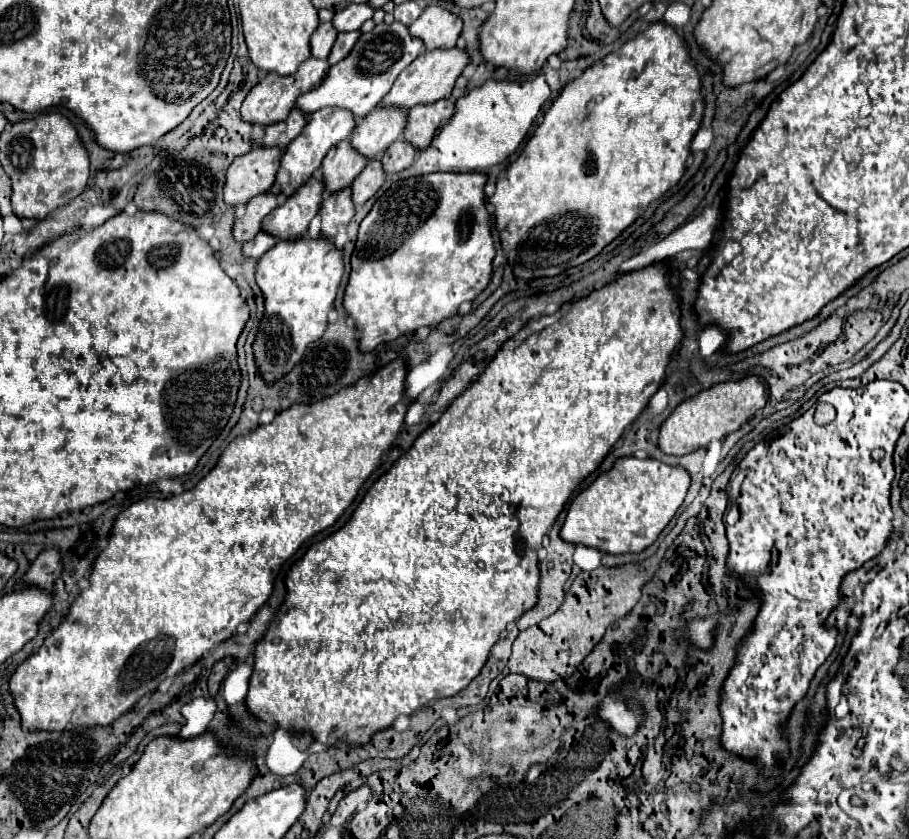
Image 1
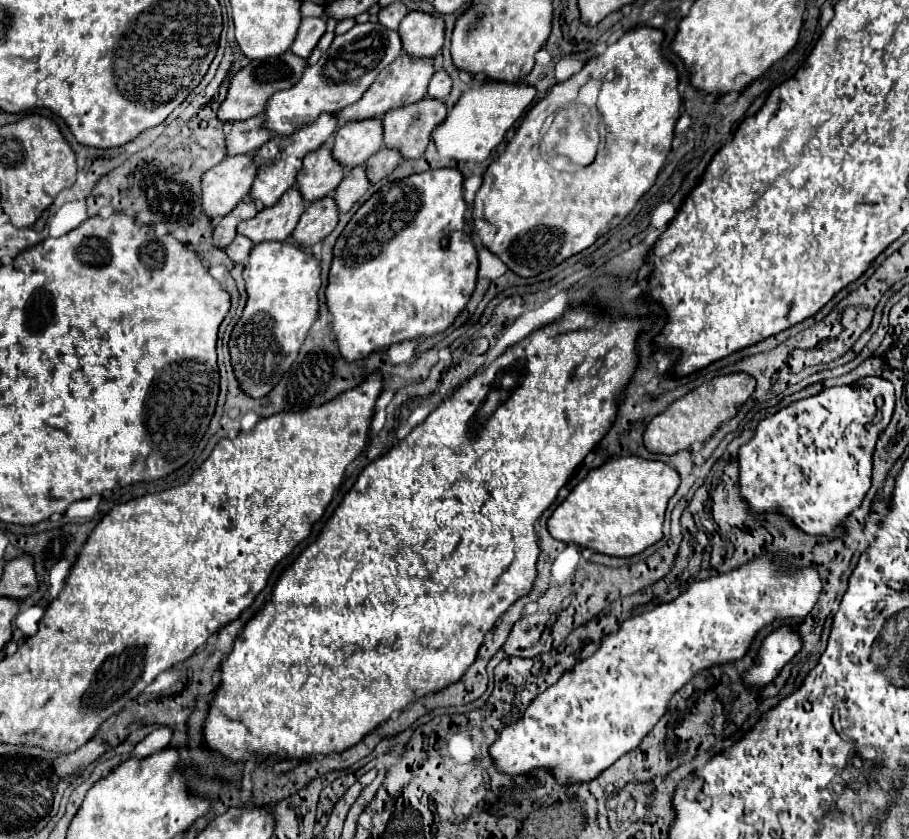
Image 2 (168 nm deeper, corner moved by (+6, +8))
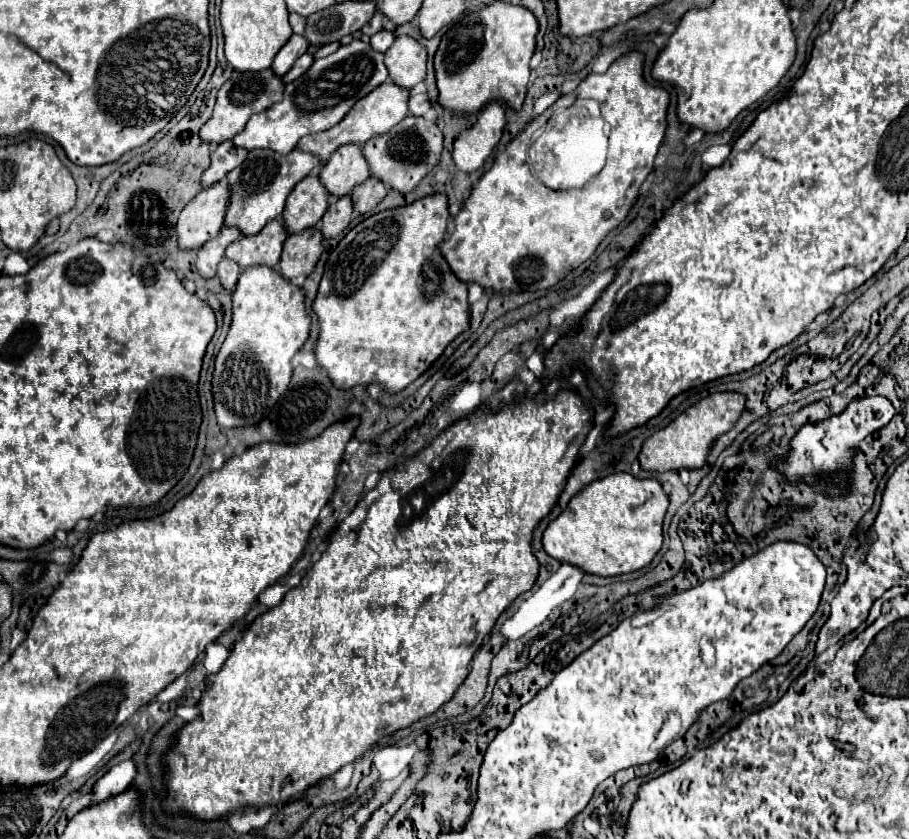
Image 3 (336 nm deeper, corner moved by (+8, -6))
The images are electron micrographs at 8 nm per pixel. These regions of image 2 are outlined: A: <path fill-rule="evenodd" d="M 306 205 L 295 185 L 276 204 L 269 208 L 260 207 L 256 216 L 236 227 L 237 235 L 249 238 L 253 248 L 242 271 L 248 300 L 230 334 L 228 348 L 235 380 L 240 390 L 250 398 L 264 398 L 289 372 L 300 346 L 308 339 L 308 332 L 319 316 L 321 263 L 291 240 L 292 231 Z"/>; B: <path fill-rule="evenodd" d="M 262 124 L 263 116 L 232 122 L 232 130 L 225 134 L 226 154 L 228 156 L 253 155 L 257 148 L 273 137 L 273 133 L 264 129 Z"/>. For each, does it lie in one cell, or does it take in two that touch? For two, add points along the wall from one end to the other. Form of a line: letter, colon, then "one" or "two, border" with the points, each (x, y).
A: two, border (290, 240), (266, 240), (253, 245)
B: one

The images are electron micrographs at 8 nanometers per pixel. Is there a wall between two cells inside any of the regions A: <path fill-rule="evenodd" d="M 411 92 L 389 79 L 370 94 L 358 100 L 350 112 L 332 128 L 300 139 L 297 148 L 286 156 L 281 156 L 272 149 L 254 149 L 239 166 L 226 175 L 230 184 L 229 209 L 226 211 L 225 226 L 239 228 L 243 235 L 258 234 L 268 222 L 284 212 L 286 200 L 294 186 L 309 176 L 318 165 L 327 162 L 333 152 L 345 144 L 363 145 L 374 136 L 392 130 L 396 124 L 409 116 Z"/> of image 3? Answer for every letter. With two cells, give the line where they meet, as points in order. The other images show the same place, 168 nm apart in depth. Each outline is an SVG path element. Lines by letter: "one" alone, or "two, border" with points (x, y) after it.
A: two, border (297, 148), (313, 153), (322, 163)

